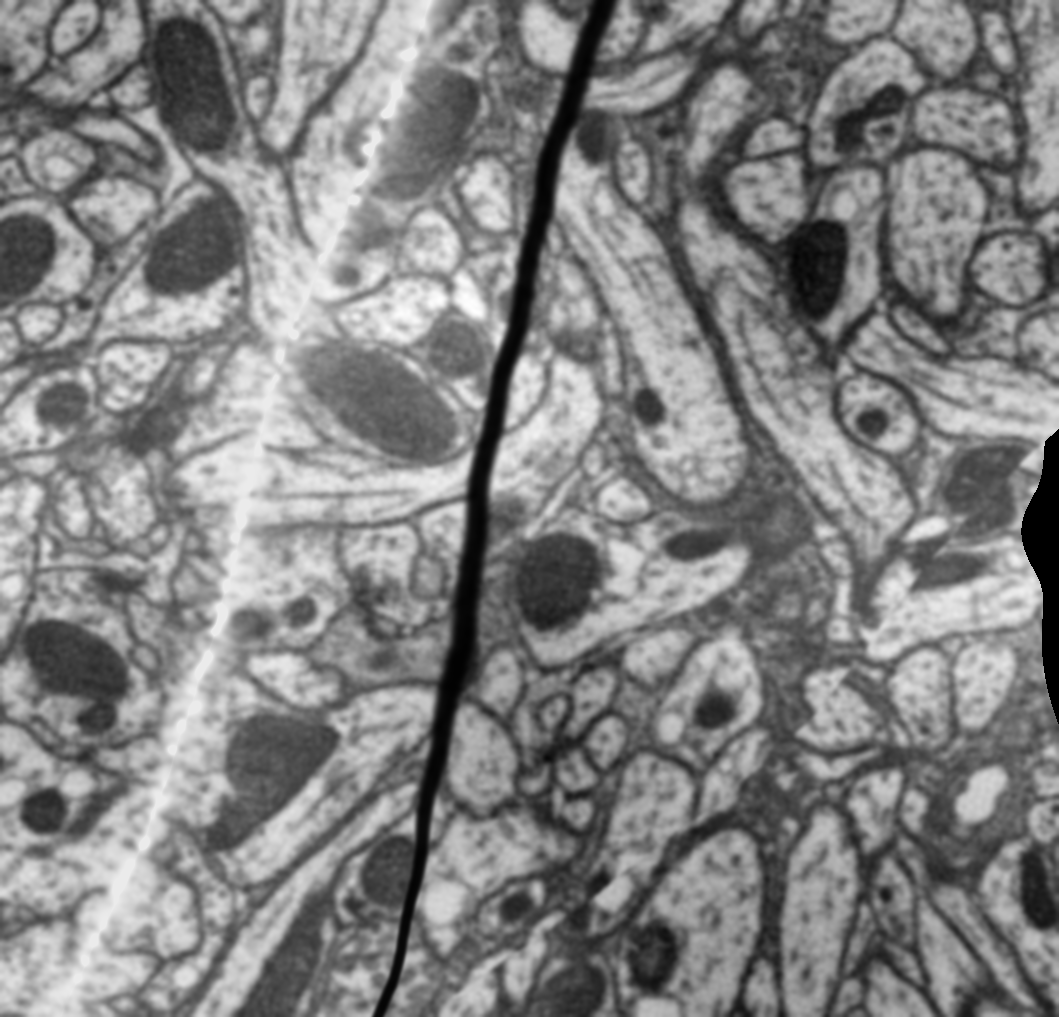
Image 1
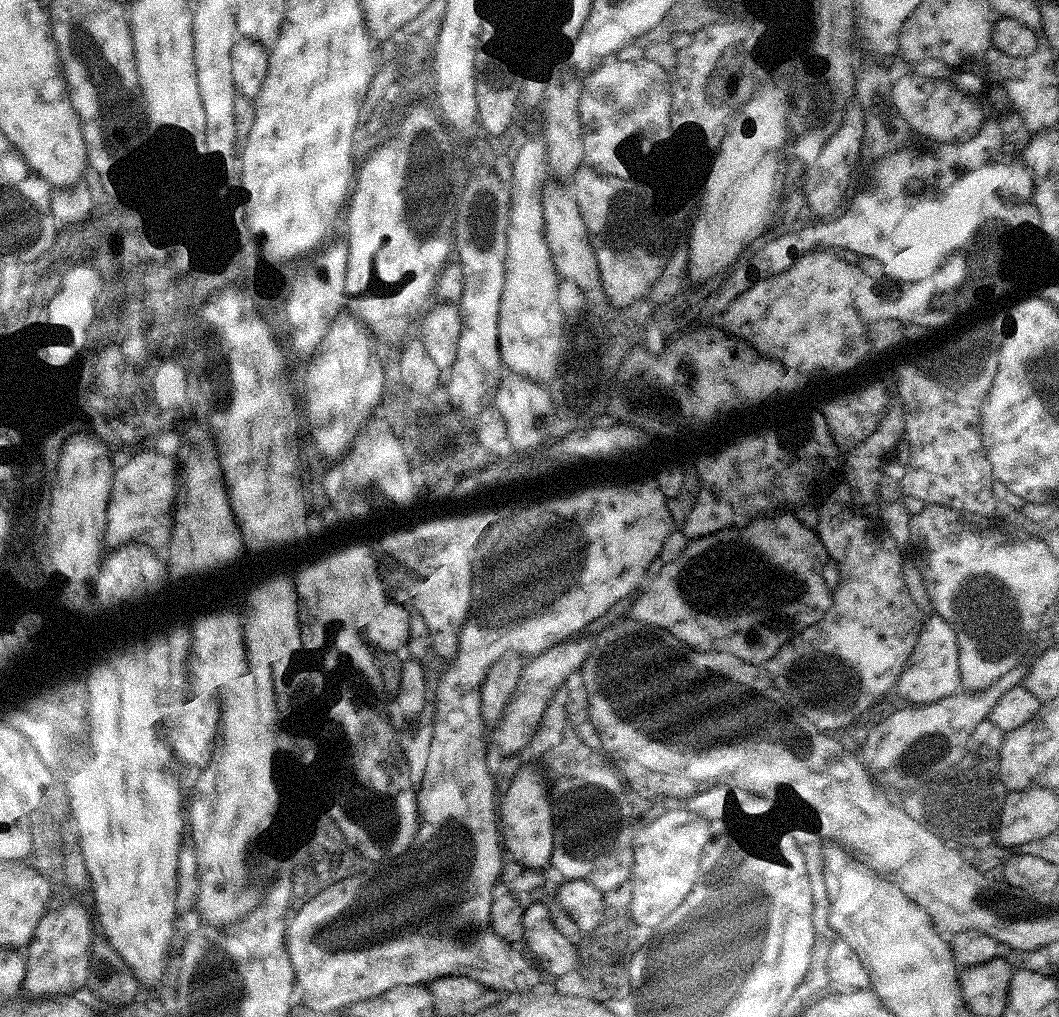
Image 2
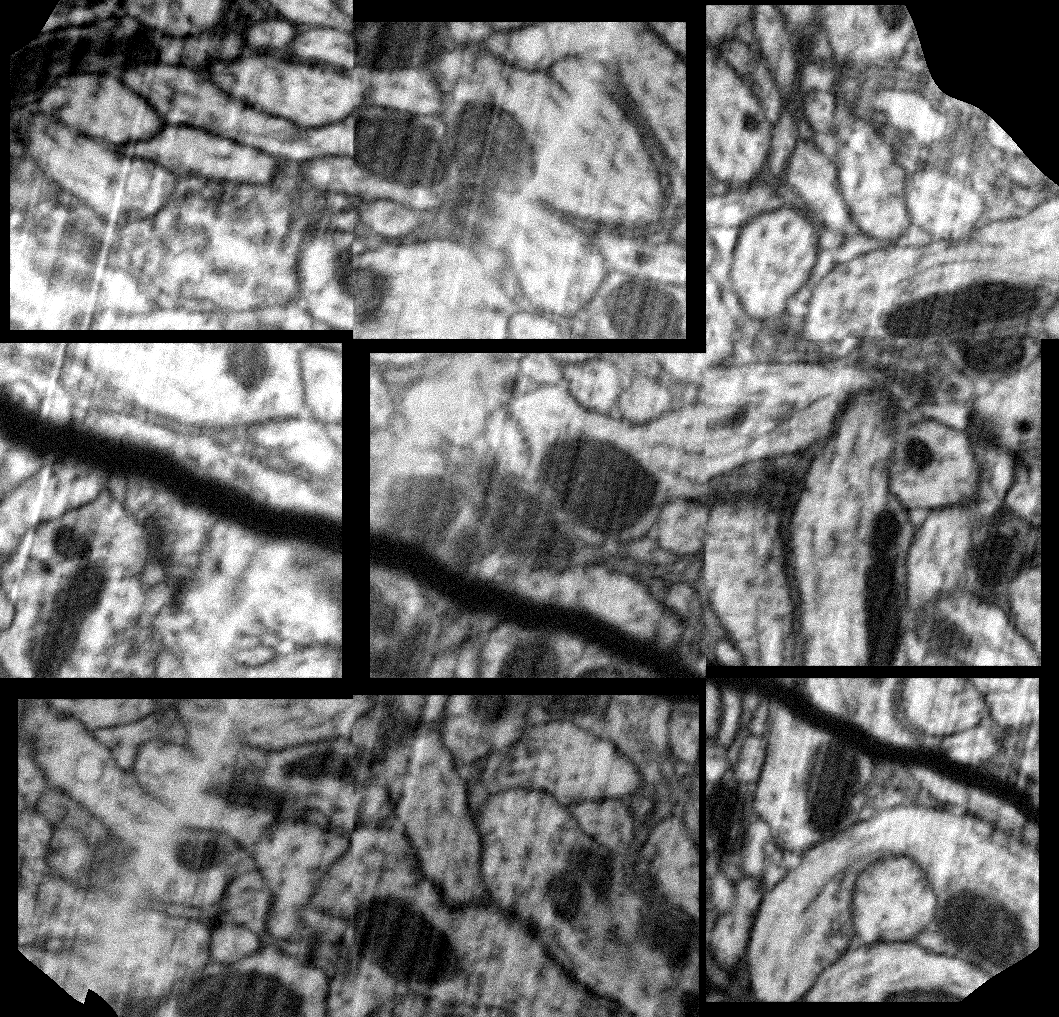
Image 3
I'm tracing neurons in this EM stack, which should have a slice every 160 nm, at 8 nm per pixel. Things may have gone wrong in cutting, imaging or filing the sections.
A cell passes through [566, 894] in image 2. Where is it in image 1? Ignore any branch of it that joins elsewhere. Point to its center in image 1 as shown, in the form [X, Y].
[487, 192]

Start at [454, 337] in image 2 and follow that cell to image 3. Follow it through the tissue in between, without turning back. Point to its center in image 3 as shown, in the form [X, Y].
[489, 331]

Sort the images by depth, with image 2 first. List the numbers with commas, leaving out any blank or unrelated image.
2, 1, 3

